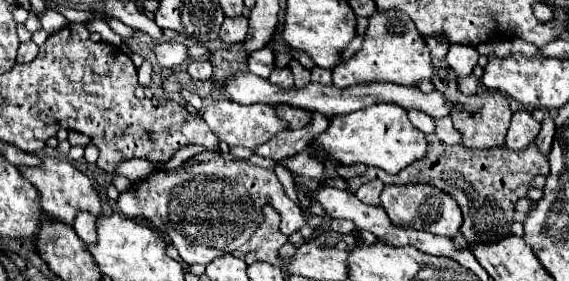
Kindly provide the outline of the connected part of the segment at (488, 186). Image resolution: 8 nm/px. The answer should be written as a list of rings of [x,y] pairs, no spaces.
[[[429,134],[427,142],[429,144],[425,158],[415,160],[395,176],[383,172],[381,168],[367,168],[367,172],[359,180],[349,180],[351,192],[355,192],[359,184],[375,178],[383,180],[385,184],[433,184],[457,200],[463,212],[461,234],[465,236],[469,248],[475,242],[495,242],[509,236],[509,226],[513,224],[515,214],[515,202],[527,194],[535,174],[549,174],[549,162],[539,152],[535,142],[531,142],[519,152],[513,152],[507,146],[489,150],[469,150],[459,144],[449,146],[441,142],[435,134]]]

